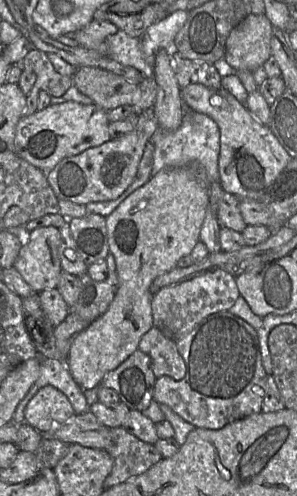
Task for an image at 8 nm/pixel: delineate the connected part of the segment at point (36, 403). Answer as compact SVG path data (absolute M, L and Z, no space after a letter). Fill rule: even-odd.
M51 385L40 388L24 410L25 422L39 432L56 430L75 415L68 398Z

